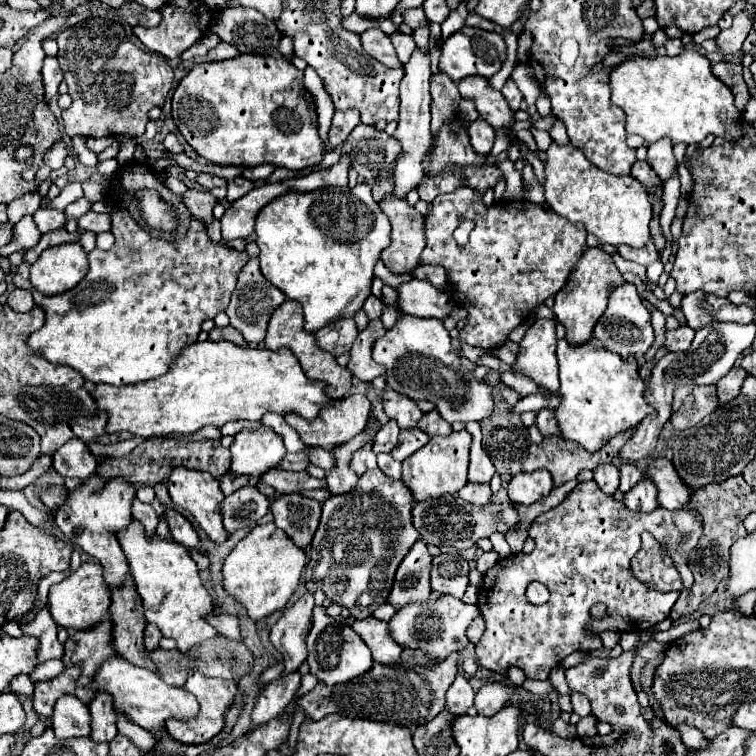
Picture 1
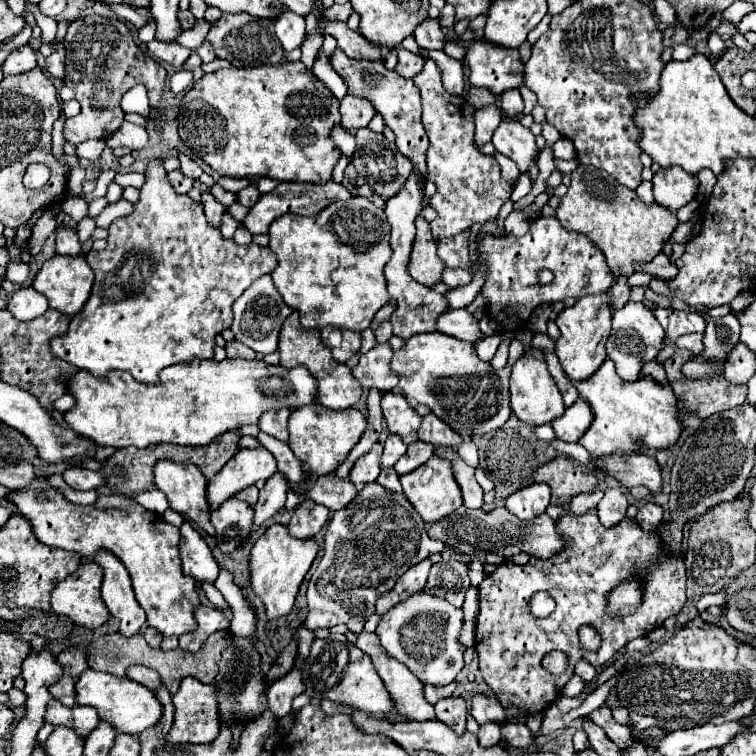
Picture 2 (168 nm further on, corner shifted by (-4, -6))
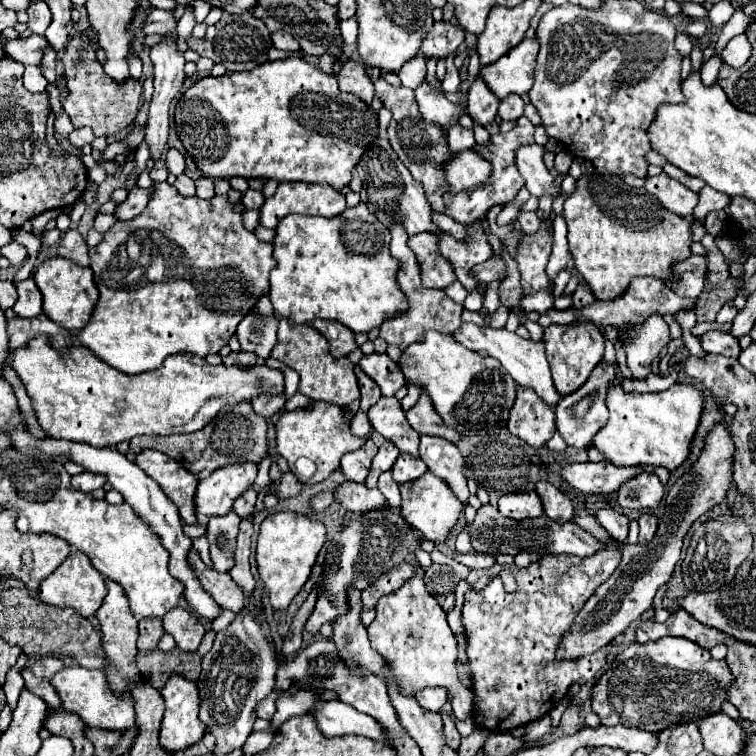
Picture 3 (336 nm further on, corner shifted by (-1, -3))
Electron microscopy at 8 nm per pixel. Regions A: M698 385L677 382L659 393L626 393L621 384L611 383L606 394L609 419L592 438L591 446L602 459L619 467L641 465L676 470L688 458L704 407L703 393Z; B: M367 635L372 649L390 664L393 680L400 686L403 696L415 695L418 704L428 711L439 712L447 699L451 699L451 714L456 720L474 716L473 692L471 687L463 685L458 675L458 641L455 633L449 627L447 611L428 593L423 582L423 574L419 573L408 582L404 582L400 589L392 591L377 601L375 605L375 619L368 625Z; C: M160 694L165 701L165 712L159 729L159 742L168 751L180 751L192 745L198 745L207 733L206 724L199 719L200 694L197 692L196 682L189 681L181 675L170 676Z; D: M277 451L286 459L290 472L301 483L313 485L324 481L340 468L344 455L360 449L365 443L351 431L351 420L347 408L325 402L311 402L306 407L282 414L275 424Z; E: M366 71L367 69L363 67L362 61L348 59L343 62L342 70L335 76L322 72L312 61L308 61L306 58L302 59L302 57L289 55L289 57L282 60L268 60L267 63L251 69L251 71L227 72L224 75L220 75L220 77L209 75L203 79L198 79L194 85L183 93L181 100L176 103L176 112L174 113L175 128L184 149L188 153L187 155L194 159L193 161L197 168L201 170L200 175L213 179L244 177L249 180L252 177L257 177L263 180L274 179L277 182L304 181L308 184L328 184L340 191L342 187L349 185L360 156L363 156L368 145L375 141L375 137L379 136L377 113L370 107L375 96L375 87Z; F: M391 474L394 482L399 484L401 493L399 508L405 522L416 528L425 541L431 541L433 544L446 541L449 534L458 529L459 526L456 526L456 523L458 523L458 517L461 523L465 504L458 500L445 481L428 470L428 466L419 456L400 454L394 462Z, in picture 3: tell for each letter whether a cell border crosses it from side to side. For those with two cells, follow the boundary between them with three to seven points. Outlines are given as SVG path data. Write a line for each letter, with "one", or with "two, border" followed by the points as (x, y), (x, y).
A: one
B: two, border (414, 694), (422, 688), (441, 685), (447, 690), (450, 697)
C: one
D: one
E: two, border (336, 76), (338, 87), (342, 91), (359, 97), (369, 105)
F: two, border (427, 469), (417, 479), (399, 484)

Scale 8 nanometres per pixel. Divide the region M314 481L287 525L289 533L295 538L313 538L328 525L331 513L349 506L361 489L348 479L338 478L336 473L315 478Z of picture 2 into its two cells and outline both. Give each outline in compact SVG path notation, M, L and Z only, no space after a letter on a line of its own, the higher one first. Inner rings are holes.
M336 473L315 478L314 481L314 484L305 491L304 497L326 506L331 513L349 506L349 503L358 497L361 489L348 479L338 478Z
M305 498L294 511L287 529L293 537L299 539L313 538L328 525L331 517L331 511L326 506L315 503L311 498Z

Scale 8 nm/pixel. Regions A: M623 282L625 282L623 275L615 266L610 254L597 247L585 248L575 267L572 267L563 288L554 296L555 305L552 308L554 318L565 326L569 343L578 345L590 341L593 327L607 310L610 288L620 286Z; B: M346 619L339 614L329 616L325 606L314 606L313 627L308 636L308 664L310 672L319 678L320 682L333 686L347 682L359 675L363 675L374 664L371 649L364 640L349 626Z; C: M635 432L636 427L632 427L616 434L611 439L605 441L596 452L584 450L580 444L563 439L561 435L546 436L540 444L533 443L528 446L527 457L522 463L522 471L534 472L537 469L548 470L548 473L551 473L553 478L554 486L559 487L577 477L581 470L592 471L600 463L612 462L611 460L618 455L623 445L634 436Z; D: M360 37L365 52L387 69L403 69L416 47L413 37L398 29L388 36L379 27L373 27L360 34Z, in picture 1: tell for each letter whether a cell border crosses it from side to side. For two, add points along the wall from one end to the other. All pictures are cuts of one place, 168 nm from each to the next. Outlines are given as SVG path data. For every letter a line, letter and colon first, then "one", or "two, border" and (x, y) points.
A: one
B: one
C: one
D: two, border (390, 36), (390, 42), (395, 53), (404, 64)

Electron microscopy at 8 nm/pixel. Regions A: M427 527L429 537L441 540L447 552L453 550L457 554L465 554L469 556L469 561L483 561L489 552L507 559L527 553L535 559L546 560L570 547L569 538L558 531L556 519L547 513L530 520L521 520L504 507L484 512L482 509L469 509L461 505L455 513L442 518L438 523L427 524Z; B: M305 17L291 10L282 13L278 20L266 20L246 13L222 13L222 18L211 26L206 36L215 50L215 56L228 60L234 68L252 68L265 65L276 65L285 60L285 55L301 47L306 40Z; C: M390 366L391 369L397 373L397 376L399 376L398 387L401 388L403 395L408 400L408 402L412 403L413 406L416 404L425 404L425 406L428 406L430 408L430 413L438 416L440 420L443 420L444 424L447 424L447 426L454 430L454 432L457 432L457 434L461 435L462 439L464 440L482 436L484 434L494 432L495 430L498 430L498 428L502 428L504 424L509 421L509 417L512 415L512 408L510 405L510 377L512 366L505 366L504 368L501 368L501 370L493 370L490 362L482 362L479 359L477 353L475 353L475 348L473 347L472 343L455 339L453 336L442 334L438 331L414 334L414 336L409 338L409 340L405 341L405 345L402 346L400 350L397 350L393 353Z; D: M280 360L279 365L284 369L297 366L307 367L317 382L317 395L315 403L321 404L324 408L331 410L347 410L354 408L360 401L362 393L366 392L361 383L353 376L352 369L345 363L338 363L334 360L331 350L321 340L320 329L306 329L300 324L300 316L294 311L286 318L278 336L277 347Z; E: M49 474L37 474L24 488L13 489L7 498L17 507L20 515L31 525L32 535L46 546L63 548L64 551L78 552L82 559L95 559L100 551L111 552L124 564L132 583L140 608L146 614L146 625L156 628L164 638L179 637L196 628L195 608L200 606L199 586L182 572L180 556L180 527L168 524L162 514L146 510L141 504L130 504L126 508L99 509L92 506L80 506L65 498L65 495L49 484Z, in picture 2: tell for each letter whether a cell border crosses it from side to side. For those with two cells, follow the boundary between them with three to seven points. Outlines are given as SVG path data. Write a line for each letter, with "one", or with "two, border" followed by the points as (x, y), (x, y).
A: one
B: two, border (274, 21), (274, 34), (285, 53)
C: one
D: one
E: one

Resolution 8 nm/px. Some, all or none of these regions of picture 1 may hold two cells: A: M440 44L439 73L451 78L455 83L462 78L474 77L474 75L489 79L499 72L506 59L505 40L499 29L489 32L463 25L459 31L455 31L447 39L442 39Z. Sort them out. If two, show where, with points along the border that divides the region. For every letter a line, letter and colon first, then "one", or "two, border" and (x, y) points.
A: one

